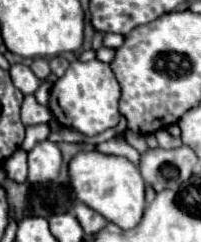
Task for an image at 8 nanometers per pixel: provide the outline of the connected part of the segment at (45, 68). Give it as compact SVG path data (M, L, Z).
M34 59L34 63L30 67L38 79L46 79L50 75L50 65L46 59Z

